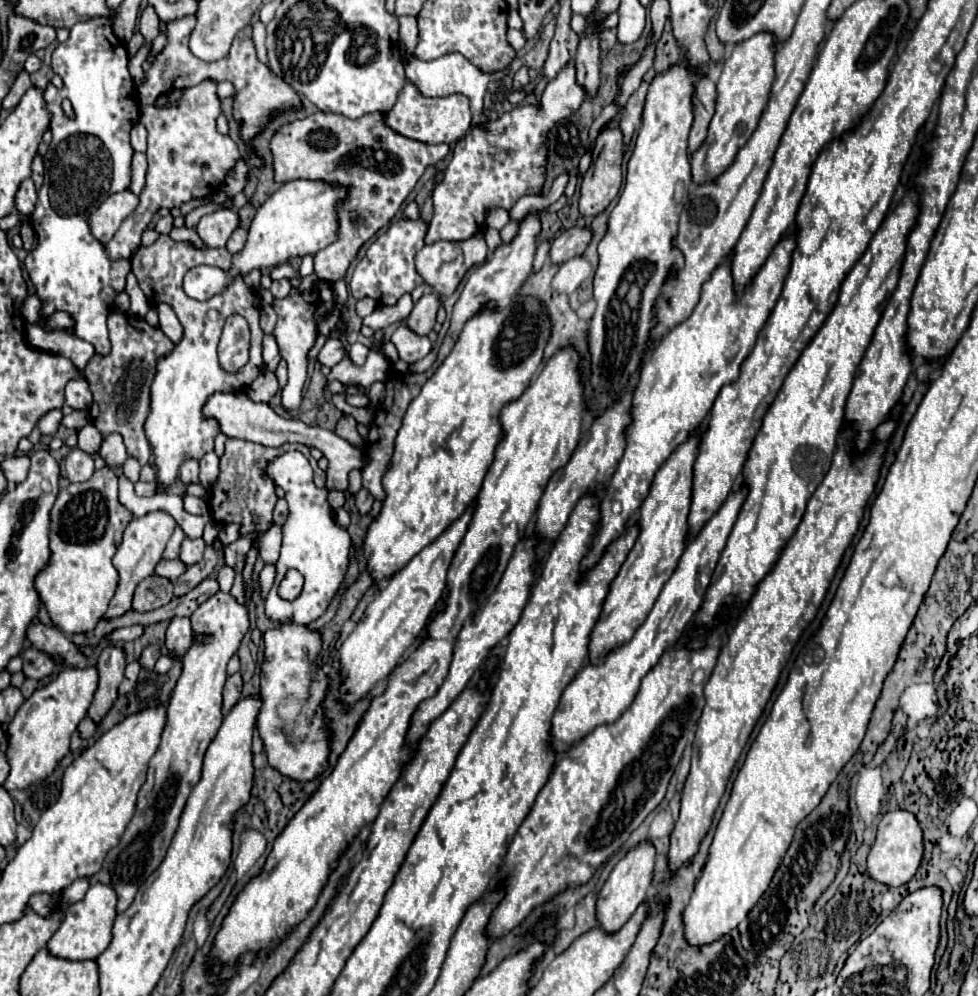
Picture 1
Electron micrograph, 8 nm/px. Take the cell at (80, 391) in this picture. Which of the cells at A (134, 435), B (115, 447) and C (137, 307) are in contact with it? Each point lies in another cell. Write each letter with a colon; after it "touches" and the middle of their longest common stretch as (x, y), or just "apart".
A: touches (90, 391)
B: apart
C: apart

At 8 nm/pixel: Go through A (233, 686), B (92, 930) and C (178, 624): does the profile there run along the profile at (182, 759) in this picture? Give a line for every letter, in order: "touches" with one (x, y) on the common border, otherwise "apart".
A: touches (222, 698)
B: touches (116, 899)
C: touches (195, 636)

